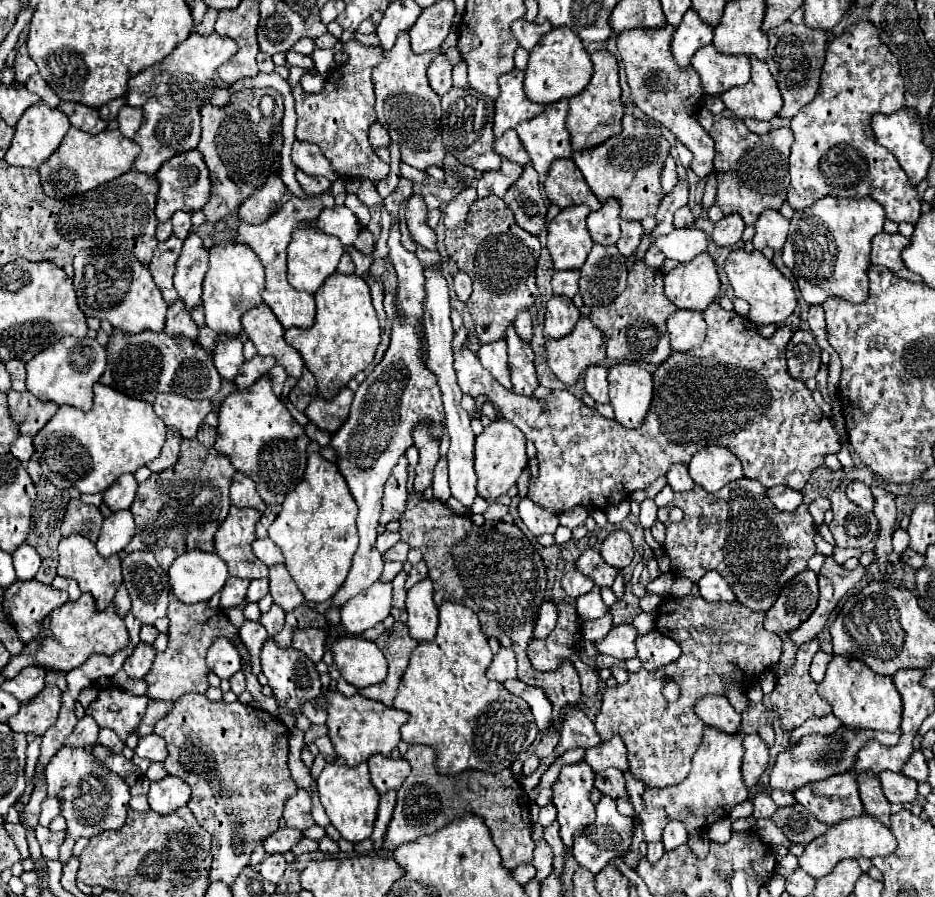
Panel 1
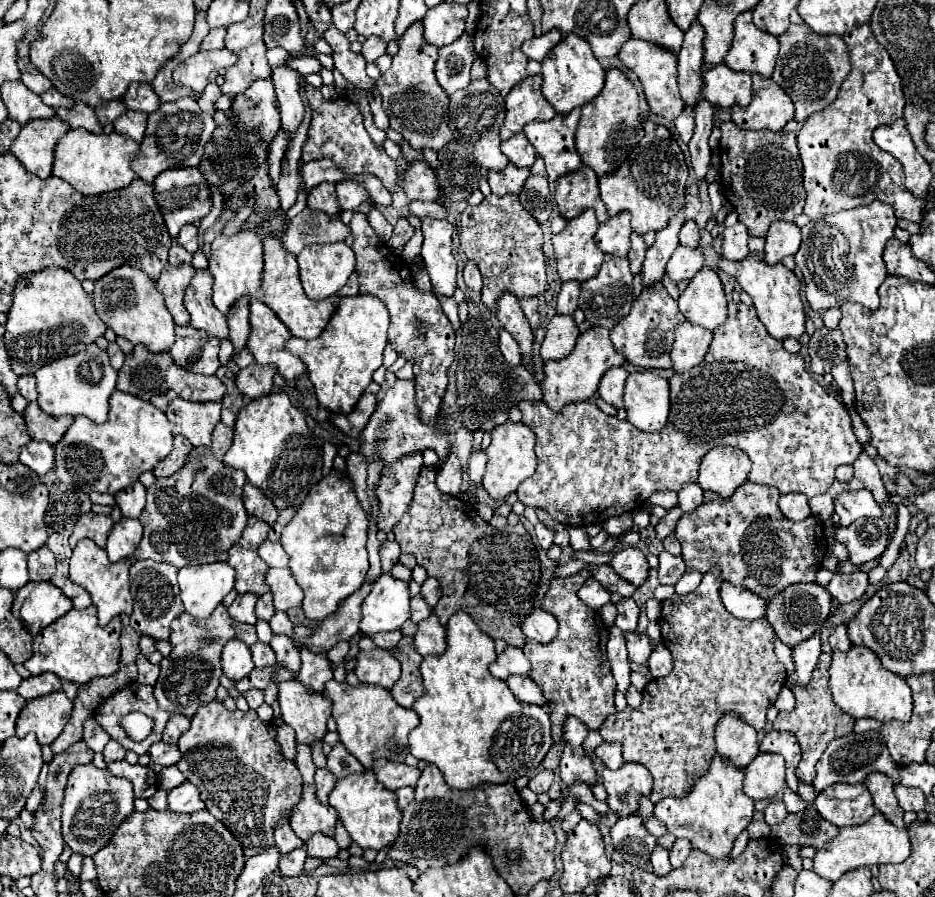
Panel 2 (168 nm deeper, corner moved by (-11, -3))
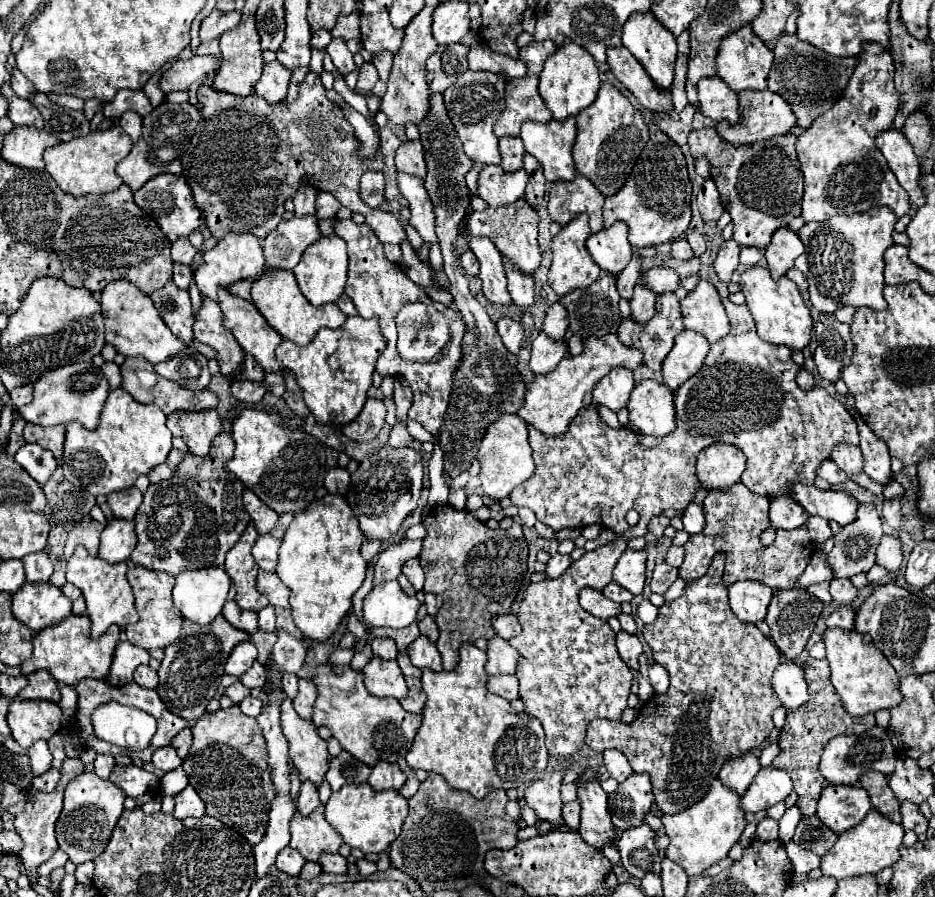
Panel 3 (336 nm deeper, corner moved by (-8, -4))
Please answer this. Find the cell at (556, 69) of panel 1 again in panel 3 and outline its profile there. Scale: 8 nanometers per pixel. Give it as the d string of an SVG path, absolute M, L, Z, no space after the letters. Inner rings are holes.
M565 41L563 47L559 47L553 55L547 57L539 79L541 79L539 93L545 101L545 105L551 109L553 119L557 119L557 121L567 119L569 115L577 115L579 111L589 107L595 101L599 85L601 85L597 63L595 63L593 55L585 47L577 45L575 41Z

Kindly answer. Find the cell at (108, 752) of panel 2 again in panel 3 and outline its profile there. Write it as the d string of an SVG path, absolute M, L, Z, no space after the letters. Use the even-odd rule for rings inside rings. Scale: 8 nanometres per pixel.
M99 753L99 755L97 755L97 759L95 759L95 773L97 773L101 779L107 779L113 767L115 767L113 755L109 755L109 753L105 753L105 755Z

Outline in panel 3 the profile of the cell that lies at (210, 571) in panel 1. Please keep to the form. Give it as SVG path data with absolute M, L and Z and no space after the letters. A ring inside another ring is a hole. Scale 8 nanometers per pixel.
M221 567L185 571L175 579L173 603L185 619L207 625L221 613L231 587L231 579Z

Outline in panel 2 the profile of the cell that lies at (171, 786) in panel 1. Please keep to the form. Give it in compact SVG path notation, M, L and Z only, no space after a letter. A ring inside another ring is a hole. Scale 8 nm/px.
M184 782L178 788L168 792L168 804L172 812L182 812L182 814L192 814L204 808L204 802L200 800L198 790L194 788L194 784Z

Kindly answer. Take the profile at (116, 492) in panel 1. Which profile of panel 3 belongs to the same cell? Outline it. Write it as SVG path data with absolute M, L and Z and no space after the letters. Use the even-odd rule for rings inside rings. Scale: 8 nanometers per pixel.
M129 487L107 495L107 503L117 519L135 519L141 501L143 501L143 493L137 487Z

